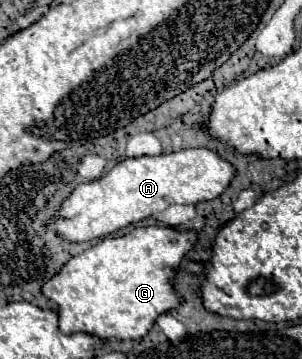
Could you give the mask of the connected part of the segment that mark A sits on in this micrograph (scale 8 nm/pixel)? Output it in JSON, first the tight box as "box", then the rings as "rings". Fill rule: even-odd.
{"box":[50,148,236,242],"rings":[[[188,148],[160,156],[126,158],[118,162],[106,176],[86,184],[78,184],[72,196],[62,204],[60,214],[50,228],[70,242],[88,242],[106,238],[112,232],[146,220],[170,204],[198,204],[218,198],[236,176],[236,168],[208,148]]]}

